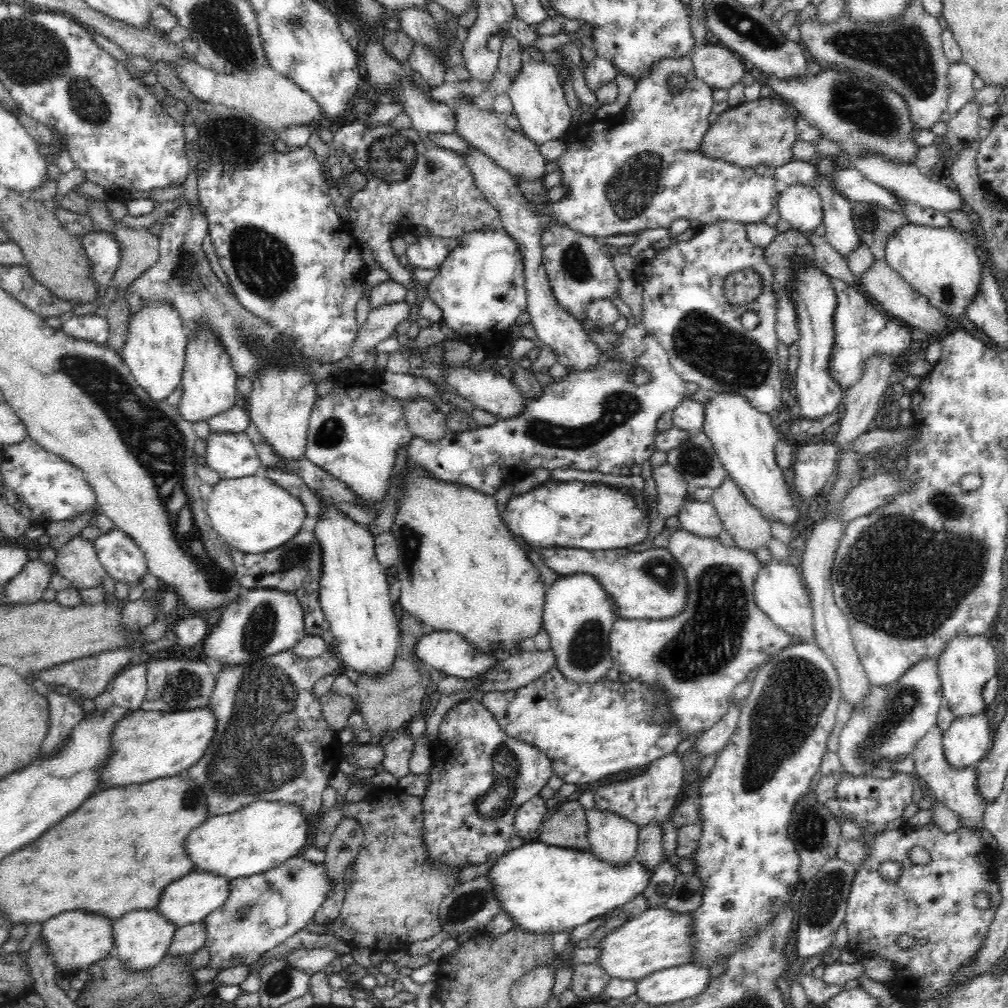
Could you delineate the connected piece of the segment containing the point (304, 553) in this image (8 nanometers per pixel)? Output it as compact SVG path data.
M306 519L300 532L282 547L274 548L264 554L248 554L231 549L231 558L235 564L237 582L243 588L251 590L268 588L279 590L279 592L294 593L304 615L306 636L322 637L326 647L332 648L335 640L319 602L319 580L323 562L321 562L321 546L316 541L315 532L313 520Z

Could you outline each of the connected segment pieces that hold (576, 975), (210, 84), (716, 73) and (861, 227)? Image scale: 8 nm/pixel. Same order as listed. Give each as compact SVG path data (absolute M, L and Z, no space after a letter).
M584 964L573 970L570 990L578 997L579 1001L587 1002L602 996L604 988L611 979L599 968L597 964Z
M183 62L176 70L182 84L196 97L206 103L212 102L216 72L204 62Z
M720 44L699 46L693 52L691 62L696 77L710 85L712 90L728 90L732 85L741 83L744 73L748 71L748 65L742 59L739 59L732 51Z
M854 202L850 211L860 240L870 248L875 261L885 258L884 246L888 236L892 236L898 226L909 222L902 212L888 210L874 203Z

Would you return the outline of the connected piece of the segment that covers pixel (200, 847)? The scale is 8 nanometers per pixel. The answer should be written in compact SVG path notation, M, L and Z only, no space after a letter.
M254 801L233 813L208 816L208 820L188 836L184 851L192 859L194 870L234 880L266 872L286 859L301 854L308 840L308 820L300 808L280 801Z

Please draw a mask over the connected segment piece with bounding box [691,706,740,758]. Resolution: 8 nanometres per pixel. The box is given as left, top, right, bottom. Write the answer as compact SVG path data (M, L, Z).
M730 707L728 712L712 728L706 729L692 746L694 750L702 755L702 758L716 754L726 746L738 724L738 710L740 707Z

